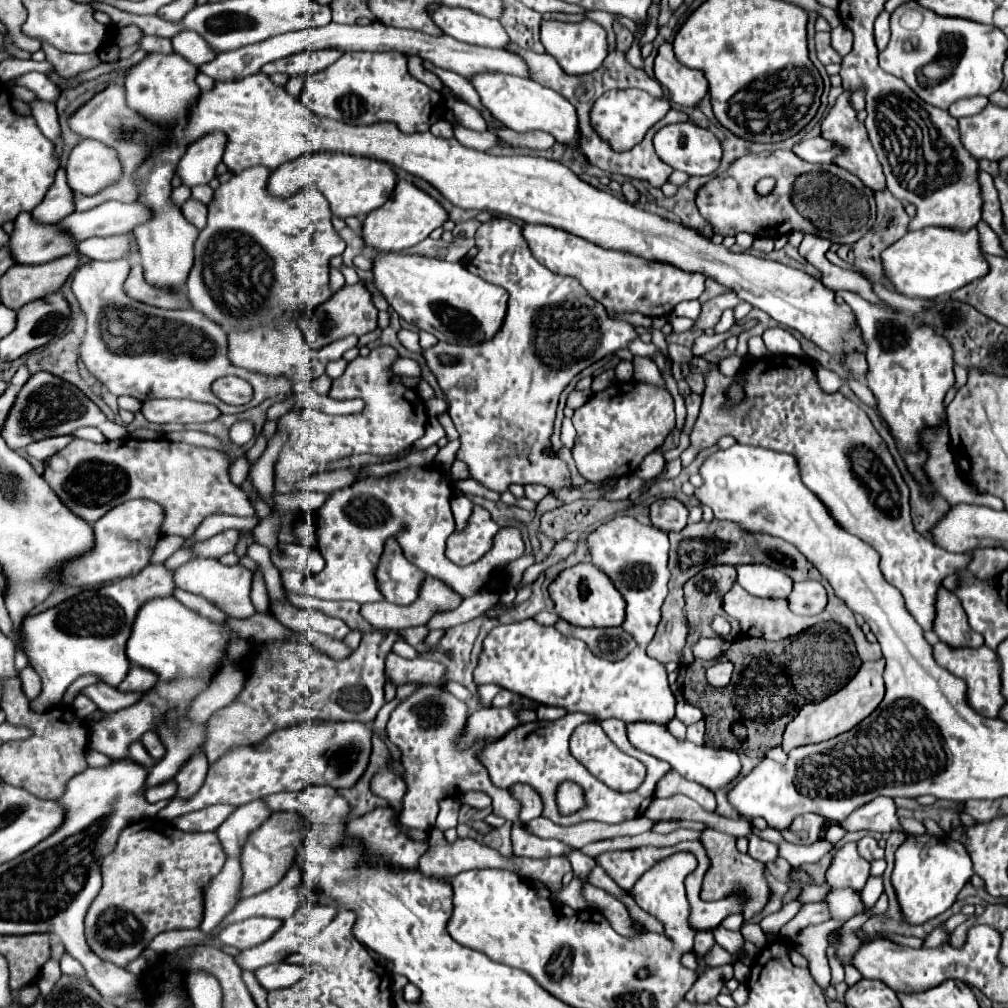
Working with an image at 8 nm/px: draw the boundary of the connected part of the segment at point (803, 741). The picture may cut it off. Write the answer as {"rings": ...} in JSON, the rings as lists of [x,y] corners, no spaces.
{"rings":[[[884,658],[874,660],[874,662],[862,662],[856,676],[844,688],[840,688],[836,694],[824,698],[822,702],[806,704],[798,712],[798,716],[786,726],[784,740],[782,740],[782,750],[790,752],[792,748],[798,748],[798,746],[820,744],[820,742],[826,742],[826,740],[830,740],[838,734],[844,734],[844,732],[852,730],[858,722],[862,722],[868,714],[872,714],[874,708],[882,702],[882,698],[884,698],[882,672],[884,672]]]}

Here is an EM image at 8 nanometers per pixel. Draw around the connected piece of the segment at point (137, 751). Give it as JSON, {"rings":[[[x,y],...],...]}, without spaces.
{"rings":[[[134,742],[132,746],[130,746],[130,760],[132,762],[136,762],[136,764],[140,764],[140,766],[144,766],[144,768],[152,768],[156,762],[150,758],[150,754],[146,752],[146,748],[142,746],[142,742]]]}

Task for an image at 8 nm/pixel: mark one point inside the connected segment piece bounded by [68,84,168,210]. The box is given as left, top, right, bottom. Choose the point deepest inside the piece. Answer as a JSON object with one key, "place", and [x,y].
{"place":[106,117]}

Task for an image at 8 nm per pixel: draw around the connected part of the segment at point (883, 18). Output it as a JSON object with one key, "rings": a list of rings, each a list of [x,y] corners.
{"rings":[[[882,12],[882,14],[876,18],[874,32],[876,32],[876,46],[878,46],[878,50],[884,50],[884,48],[888,46],[888,40],[890,40],[888,20],[890,20],[890,14],[888,14],[888,12]]]}

